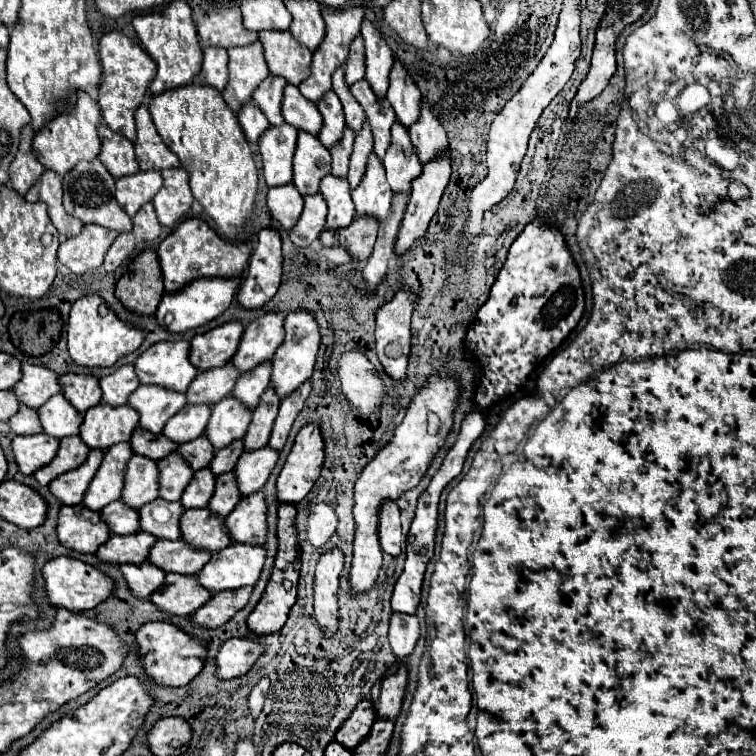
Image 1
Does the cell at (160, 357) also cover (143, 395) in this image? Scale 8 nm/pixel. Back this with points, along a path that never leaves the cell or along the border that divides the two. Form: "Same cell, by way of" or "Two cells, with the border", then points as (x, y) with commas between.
Two cells, with the border (141, 384), (156, 384), (156, 386), (163, 386), (164, 388), (170, 390), (185, 393)

